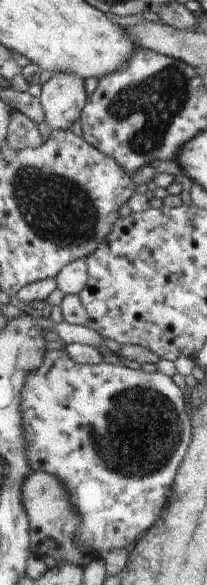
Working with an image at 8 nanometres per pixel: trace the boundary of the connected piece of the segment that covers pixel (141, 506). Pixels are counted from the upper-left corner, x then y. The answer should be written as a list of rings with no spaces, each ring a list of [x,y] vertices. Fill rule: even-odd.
[[[63,347],[61,350],[49,350],[45,352],[43,363],[39,369],[31,371],[24,377],[25,385],[21,391],[21,419],[27,441],[27,463],[33,472],[45,472],[55,475],[71,497],[71,504],[77,509],[79,515],[79,529],[77,529],[77,543],[94,550],[94,557],[103,556],[112,549],[131,550],[141,535],[151,529],[151,525],[159,519],[159,513],[165,509],[169,497],[171,497],[171,485],[175,479],[175,473],[185,457],[185,447],[189,447],[191,441],[191,419],[185,411],[183,391],[174,382],[172,377],[162,372],[147,373],[144,370],[135,370],[123,366],[111,365],[101,362],[93,365],[81,365],[75,363]]]

